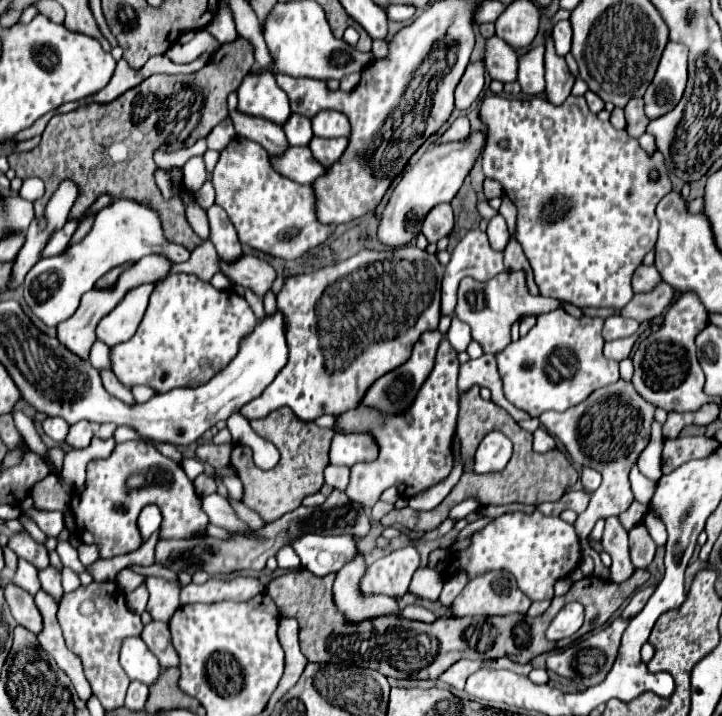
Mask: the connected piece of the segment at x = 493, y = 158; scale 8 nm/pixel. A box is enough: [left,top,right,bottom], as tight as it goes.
[481,96,671,310]

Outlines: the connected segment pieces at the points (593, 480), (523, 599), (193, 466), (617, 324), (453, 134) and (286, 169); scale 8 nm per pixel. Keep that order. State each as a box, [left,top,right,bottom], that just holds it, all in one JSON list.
[[581,468,601,492],[451,572,549,618],[181,458,205,480],[603,314,639,340],[433,117,470,146],[271,148,325,186]]

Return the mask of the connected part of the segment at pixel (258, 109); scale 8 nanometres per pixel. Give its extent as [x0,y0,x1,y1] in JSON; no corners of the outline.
[237,72,291,126]

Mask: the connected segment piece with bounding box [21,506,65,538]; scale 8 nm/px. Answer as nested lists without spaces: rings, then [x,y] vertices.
[[[33,506],[33,508],[27,508],[27,510],[21,510],[21,514],[27,516],[27,518],[31,518],[33,522],[37,522],[37,526],[39,526],[47,536],[53,536],[53,538],[57,538],[59,532],[65,528],[63,514],[61,514],[61,512],[37,510],[37,508]]]

